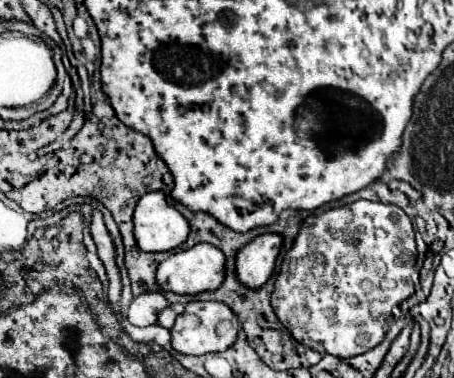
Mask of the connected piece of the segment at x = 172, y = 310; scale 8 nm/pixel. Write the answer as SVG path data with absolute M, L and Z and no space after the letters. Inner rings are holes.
M175 303L175 305L165 307L165 309L159 313L159 321L157 321L157 325L165 327L165 329L171 329L173 323L175 323L175 317L177 317L181 311L183 311L183 305L181 305L181 303Z

